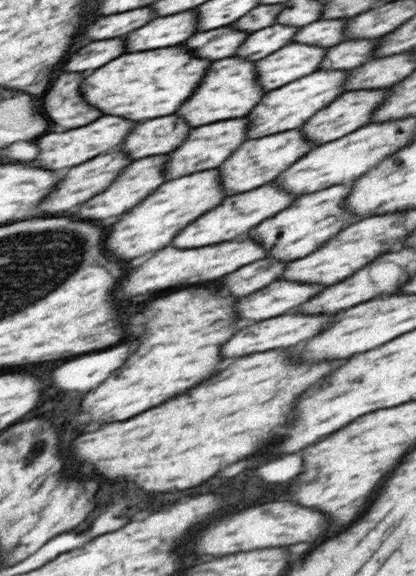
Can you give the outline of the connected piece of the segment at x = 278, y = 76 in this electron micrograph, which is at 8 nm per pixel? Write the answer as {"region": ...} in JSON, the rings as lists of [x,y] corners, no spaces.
{"region":[[[285,45],[283,49],[271,53],[269,57],[257,61],[257,69],[261,69],[261,85],[265,89],[275,89],[295,81],[307,73],[313,73],[321,63],[325,49],[309,47],[309,45]]]}

